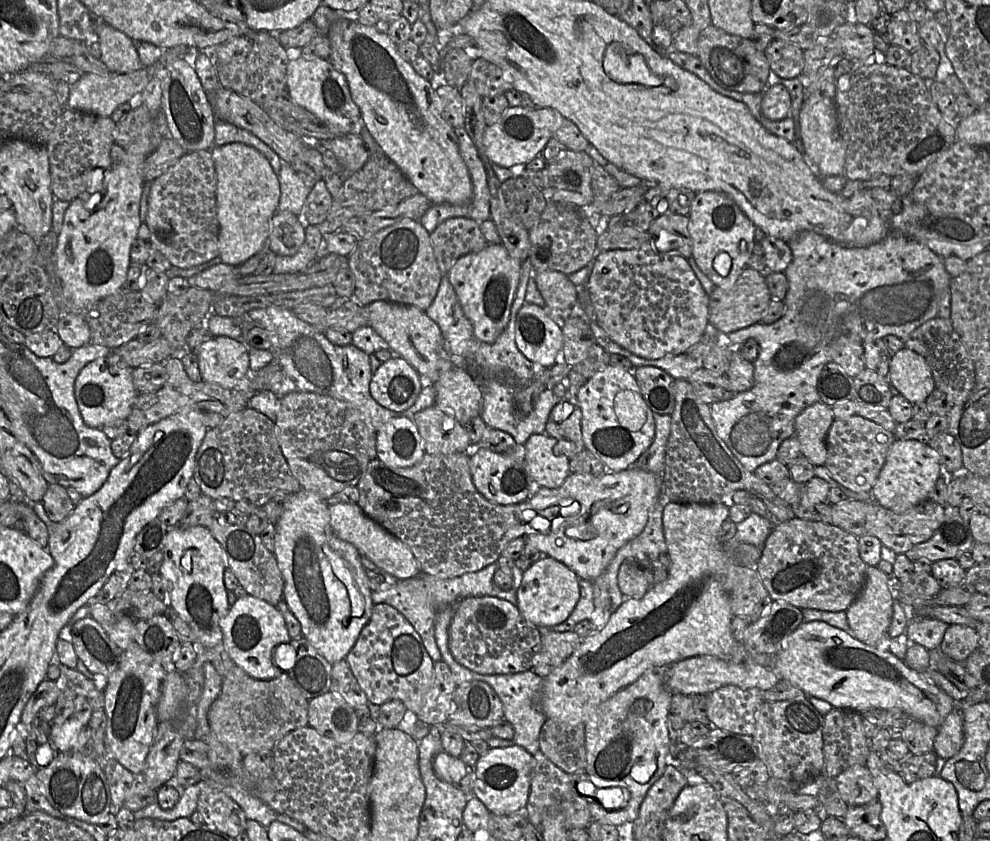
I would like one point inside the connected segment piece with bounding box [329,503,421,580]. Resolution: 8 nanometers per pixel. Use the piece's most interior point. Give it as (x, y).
(348, 521)

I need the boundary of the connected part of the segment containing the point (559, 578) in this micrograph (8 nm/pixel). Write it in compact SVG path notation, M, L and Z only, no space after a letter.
M542 556L524 572L517 593L517 608L523 618L535 627L552 627L564 622L580 598L579 577L563 563Z

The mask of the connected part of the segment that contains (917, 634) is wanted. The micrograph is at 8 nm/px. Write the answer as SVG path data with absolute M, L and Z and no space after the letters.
M913 612L905 634L911 642L931 650L940 646L948 626L949 624L937 619L916 617Z

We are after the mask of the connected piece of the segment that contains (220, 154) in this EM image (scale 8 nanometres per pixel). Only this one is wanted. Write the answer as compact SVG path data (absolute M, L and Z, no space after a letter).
M236 142L220 146L214 145L210 151L217 177L216 201L219 257L224 264L238 266L260 251L270 233L272 218L278 211L280 199L279 179L268 159L252 146Z

